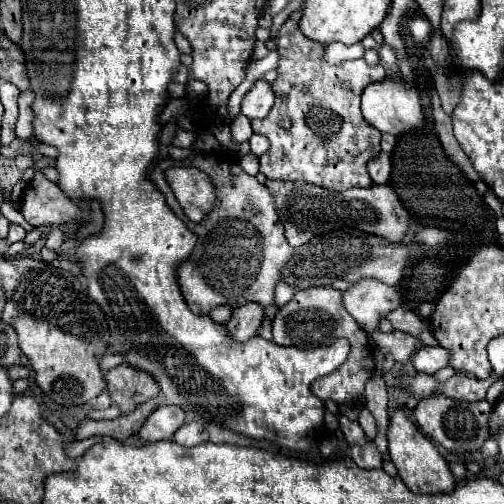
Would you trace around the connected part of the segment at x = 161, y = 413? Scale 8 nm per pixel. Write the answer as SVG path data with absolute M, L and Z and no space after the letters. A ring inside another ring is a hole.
M165 404L163 408L157 408L143 428L139 430L139 436L143 442L159 442L159 440L171 440L173 434L183 426L187 420L187 414L183 408L175 404Z

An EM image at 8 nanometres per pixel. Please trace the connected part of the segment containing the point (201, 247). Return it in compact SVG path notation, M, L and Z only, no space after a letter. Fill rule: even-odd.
M195 154L185 160L163 158L153 166L149 180L157 186L157 190L163 192L173 214L187 222L189 230L197 234L195 248L191 250L189 258L183 260L177 268L177 272L191 270L191 292L181 292L187 306L195 314L209 314L209 310L223 304L231 308L239 308L249 302L257 302L265 308L271 306L283 264L291 260L293 248L283 236L283 224L279 224L279 216L267 186L259 184L255 176L249 176L239 168L221 172L221 160L211 158L211 154ZM167 166L195 166L209 176L215 188L217 202L199 224L191 224L187 216L183 216L183 210L179 208L179 202L175 200L163 176L163 170Z

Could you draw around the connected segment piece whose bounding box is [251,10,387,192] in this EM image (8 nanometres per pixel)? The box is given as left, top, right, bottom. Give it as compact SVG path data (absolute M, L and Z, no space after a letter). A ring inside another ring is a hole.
M301 10L293 12L289 20L281 26L281 30L277 32L279 66L277 66L277 80L271 84L277 96L275 104L267 120L251 120L253 132L267 136L271 142L269 150L259 158L261 172L271 180L307 180L331 192L343 192L349 188L369 188L373 180L367 172L367 162L381 152L379 148L381 132L365 122L359 102L361 102L363 88L375 80L383 80L387 72L383 64L367 64L363 58L349 60L343 64L327 64L323 58L325 56L323 46L303 36L299 28L299 20L301 20ZM283 116L289 116L293 120L291 130L285 130L279 126L279 118Z

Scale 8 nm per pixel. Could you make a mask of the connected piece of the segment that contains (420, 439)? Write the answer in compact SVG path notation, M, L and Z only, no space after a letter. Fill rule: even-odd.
M395 410L389 416L387 426L387 442L389 442L389 456L391 462L397 468L397 474L407 484L407 488L415 494L439 494L439 492L451 492L455 488L455 478L451 470L447 468L445 458L439 454L439 450L433 446L433 442L421 434L417 424L403 412Z

